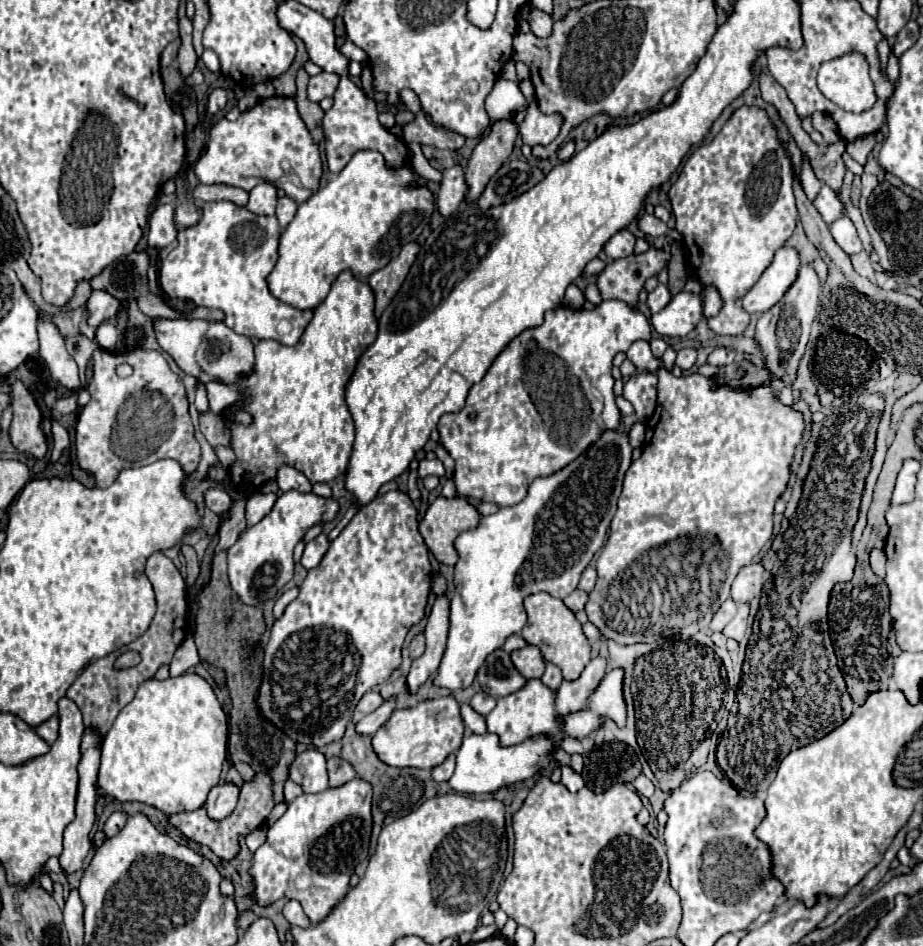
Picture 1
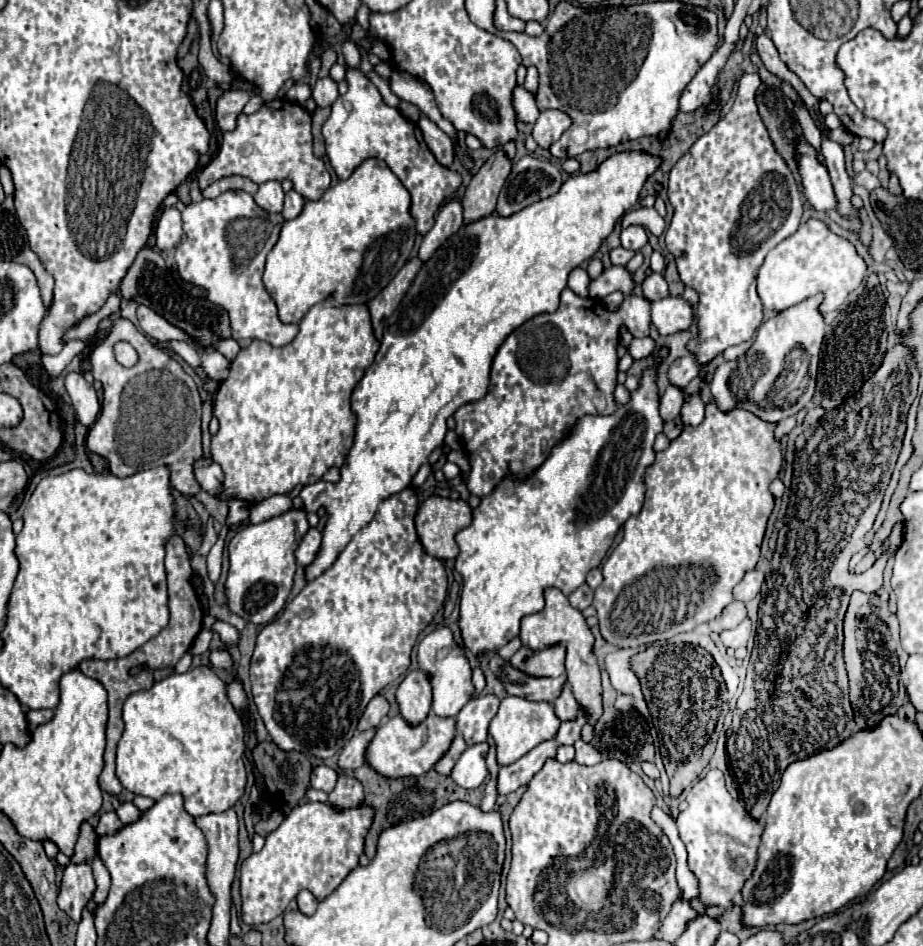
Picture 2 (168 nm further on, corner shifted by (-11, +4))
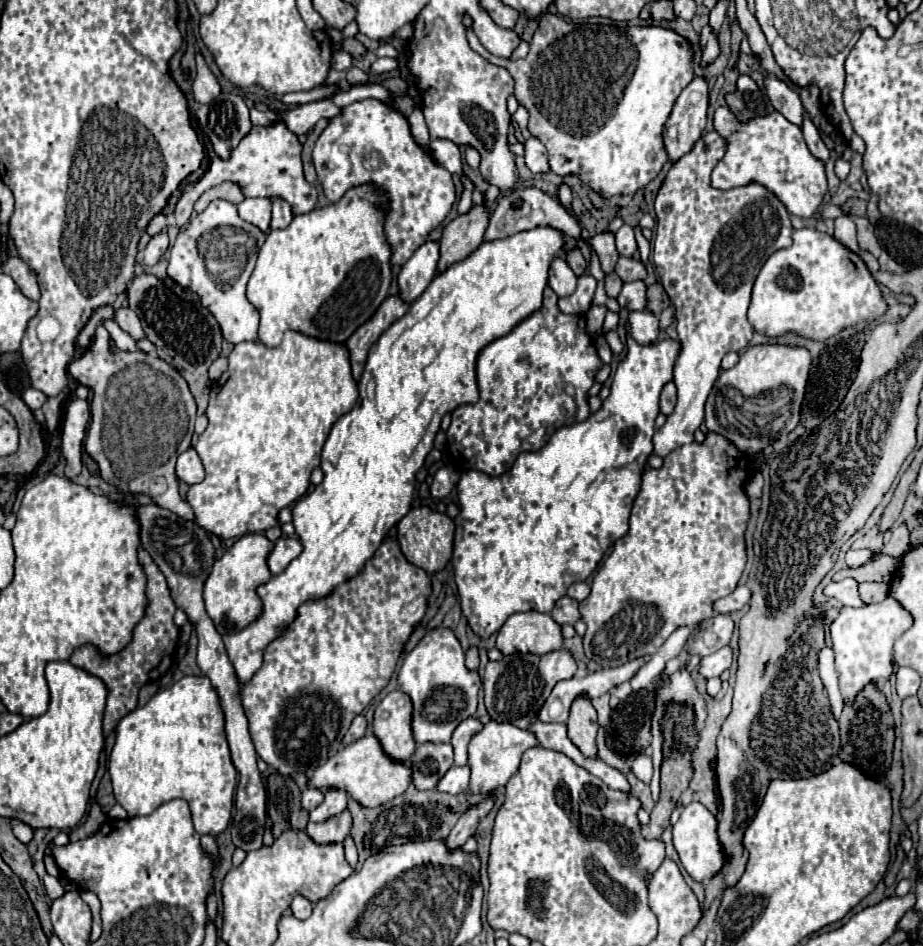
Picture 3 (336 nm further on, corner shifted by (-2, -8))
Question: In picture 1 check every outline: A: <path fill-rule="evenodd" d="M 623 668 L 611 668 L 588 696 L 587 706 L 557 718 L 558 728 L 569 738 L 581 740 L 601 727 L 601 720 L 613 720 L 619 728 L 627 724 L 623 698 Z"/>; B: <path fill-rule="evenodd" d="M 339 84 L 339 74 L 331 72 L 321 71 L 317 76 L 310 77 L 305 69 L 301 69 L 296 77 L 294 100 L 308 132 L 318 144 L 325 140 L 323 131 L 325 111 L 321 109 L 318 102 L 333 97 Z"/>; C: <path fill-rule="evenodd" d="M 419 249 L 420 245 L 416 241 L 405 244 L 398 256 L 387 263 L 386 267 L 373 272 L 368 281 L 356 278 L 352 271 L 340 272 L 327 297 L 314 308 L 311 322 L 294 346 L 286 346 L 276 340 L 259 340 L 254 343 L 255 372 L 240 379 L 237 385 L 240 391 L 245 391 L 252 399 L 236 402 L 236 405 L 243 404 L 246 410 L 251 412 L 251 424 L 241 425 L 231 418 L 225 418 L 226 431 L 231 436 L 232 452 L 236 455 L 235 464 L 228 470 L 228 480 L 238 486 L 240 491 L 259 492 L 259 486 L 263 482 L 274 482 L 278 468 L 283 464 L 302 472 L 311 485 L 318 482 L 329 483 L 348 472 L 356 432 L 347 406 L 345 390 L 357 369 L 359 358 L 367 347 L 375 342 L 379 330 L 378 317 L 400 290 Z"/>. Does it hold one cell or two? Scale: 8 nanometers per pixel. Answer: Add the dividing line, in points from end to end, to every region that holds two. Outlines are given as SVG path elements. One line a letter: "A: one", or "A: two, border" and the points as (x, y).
A: one
B: two, border (310, 77), (307, 82), (306, 96), (311, 101), (317, 103)
C: two, border (368, 281), (374, 292), (374, 313), (377, 317)

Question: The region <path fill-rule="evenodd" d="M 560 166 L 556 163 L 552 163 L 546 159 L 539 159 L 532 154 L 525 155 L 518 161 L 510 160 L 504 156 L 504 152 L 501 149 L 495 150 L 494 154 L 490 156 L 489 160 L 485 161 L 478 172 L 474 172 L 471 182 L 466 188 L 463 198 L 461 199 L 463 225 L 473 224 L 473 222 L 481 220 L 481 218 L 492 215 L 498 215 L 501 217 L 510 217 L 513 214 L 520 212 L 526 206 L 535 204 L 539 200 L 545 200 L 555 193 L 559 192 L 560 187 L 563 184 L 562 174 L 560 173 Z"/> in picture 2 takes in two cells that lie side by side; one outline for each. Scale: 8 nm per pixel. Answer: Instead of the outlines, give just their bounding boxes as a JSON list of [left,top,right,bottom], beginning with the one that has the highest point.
[[461,149,510,225],[495,154,563,217]]

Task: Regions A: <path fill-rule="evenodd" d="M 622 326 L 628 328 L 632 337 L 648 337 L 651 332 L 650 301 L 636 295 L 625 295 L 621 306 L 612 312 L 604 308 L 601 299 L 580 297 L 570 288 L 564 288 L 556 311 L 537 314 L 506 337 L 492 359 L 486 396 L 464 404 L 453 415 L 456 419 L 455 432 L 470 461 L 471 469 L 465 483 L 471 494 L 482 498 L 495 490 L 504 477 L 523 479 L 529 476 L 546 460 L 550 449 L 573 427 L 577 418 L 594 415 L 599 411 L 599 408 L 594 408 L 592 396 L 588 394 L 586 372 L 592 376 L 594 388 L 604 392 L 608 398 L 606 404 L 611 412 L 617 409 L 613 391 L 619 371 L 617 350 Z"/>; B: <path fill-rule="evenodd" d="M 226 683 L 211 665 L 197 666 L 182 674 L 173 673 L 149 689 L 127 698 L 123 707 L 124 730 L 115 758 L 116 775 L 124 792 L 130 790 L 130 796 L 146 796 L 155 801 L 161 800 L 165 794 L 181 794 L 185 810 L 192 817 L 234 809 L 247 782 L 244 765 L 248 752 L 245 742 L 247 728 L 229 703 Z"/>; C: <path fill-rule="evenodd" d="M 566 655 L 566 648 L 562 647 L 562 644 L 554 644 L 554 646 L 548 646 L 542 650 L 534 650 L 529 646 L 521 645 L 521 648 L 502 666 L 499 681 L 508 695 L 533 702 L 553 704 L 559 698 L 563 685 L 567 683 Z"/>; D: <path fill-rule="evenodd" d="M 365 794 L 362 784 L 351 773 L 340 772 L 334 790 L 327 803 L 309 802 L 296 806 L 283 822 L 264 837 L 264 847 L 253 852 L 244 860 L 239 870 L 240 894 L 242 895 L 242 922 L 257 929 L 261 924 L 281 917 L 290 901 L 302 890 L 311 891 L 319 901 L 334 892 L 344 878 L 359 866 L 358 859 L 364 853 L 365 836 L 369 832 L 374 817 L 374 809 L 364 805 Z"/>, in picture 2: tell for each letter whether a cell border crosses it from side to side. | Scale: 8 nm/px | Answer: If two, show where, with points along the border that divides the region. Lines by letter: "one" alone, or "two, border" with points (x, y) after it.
A: one
B: one
C: two, border (506, 661), (519, 671), (534, 677), (564, 674)
D: two, border (327, 803), (338, 811), (349, 807), (356, 807), (359, 804), (363, 805)

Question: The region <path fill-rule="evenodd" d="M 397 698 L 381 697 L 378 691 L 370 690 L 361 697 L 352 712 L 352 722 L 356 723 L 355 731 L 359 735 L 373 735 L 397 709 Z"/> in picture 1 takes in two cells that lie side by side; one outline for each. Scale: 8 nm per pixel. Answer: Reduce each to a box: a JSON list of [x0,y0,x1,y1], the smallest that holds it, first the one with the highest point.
[[352,689,384,723],[355,696,397,735]]

